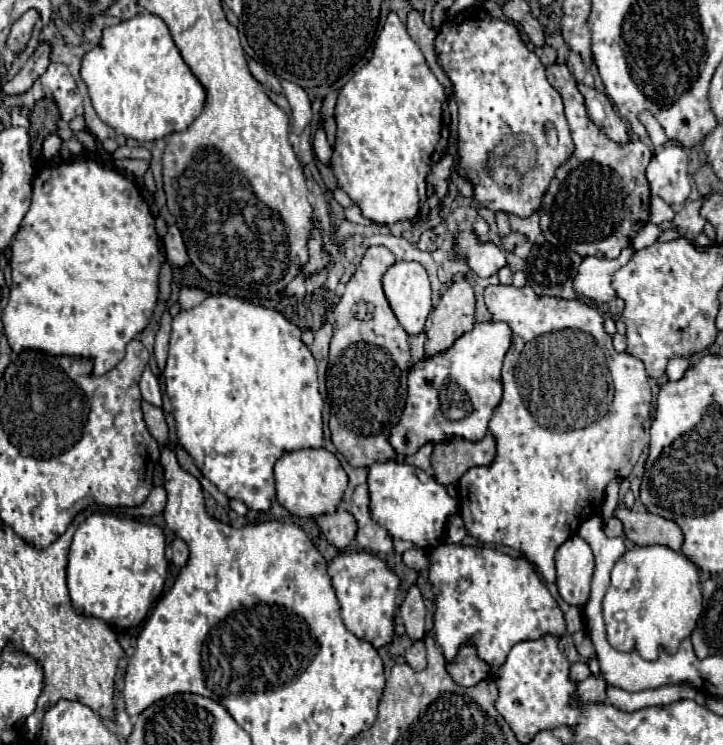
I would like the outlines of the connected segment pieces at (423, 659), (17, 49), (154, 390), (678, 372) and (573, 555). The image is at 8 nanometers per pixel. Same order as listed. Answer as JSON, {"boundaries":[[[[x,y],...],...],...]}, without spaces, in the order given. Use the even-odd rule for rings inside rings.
{"boundaries":[[[[415,641],[407,651],[405,651],[405,661],[411,665],[411,669],[421,671],[427,665],[427,651],[425,651],[425,643],[423,641]]],[[[29,9],[19,21],[13,23],[11,33],[9,33],[9,37],[7,37],[7,49],[9,49],[11,53],[19,55],[19,53],[25,51],[31,35],[33,35],[33,27],[35,27],[37,19],[39,19],[39,13],[37,13],[35,9]]],[[[147,367],[143,371],[143,377],[141,377],[141,395],[147,403],[155,405],[155,407],[161,407],[161,391],[159,391],[159,383],[157,383],[157,377],[151,373],[151,369]]],[[[673,357],[667,365],[667,377],[669,381],[677,381],[681,379],[681,375],[685,373],[685,369],[689,367],[689,357]]],[[[573,535],[555,553],[559,595],[569,603],[583,607],[589,599],[589,583],[593,575],[593,553],[589,545]]]]}

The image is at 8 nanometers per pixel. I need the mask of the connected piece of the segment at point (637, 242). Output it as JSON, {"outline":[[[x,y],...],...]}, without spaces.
{"outline":[[[647,223],[645,227],[641,227],[641,231],[637,233],[637,237],[633,239],[631,247],[635,251],[639,251],[639,249],[643,249],[647,245],[653,245],[659,239],[659,235],[661,235],[661,229],[657,225],[653,225],[653,223]]]}

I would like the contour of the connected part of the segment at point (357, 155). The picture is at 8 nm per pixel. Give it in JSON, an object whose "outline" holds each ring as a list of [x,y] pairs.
{"outline":[[[389,13],[385,27],[375,43],[373,57],[347,81],[335,107],[337,137],[329,167],[337,177],[337,187],[353,199],[363,217],[377,225],[393,225],[397,221],[427,221],[427,215],[423,213],[423,201],[431,193],[427,177],[447,149],[447,137],[441,137],[445,109],[447,95],[443,85],[431,73],[423,53],[407,35],[399,17]]]}

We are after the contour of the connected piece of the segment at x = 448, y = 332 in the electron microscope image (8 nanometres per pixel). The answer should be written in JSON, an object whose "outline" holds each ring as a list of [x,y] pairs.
{"outline":[[[467,279],[453,281],[431,313],[431,327],[425,331],[425,355],[433,357],[449,349],[455,339],[471,331],[475,323],[475,291]]]}

